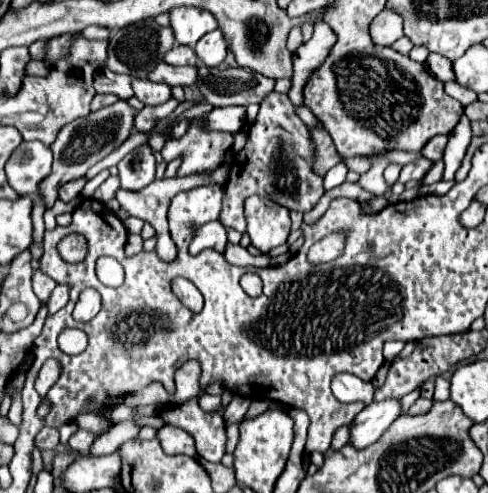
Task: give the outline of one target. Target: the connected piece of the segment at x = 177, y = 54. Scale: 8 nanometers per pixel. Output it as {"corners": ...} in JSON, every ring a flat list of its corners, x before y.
{"corners":[[173,45,173,49,165,55,165,63,169,63,169,65,197,65,199,59,197,59,193,47]]}

